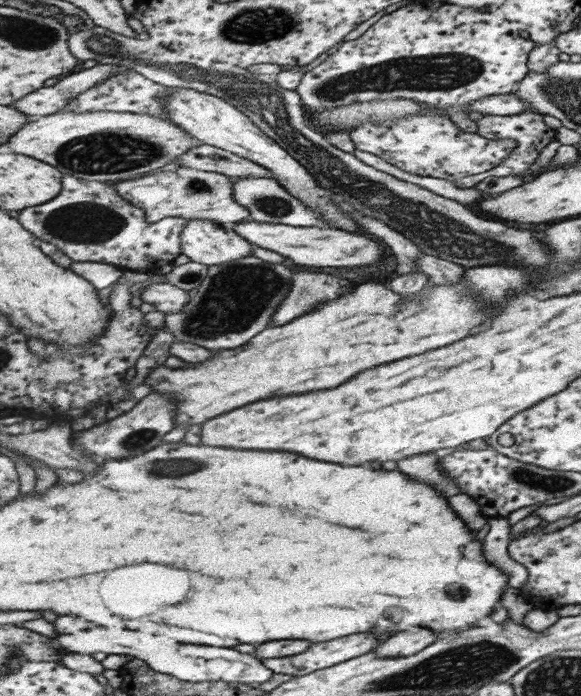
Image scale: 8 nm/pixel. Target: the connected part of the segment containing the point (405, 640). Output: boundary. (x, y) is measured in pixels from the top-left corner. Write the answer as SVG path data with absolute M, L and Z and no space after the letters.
M421 628L417 632L415 630L399 632L397 636L389 638L385 644L375 648L372 654L377 657L413 656L413 654L421 652L423 648L427 648L429 644L433 644L435 640L437 640L437 636L429 628Z

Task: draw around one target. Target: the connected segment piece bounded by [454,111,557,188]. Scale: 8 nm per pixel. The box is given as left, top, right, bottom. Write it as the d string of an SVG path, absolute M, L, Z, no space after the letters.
M530 111L524 114L517 114L516 116L485 116L478 120L479 128L478 134L489 139L501 140L501 139L513 139L517 142L516 151L509 156L509 158L503 160L501 165L491 171L477 174L476 176L465 176L457 179L454 183L459 188L473 188L477 186L479 182L483 182L485 178L492 177L506 177L521 175L539 158L539 154L551 144L551 142L557 141L557 130L549 128L543 120L541 113Z

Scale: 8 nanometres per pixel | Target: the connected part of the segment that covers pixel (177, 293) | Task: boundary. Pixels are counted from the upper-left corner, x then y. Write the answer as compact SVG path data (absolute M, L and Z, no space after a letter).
M169 283L145 285L140 294L143 302L151 303L161 313L181 312L189 304L189 293Z

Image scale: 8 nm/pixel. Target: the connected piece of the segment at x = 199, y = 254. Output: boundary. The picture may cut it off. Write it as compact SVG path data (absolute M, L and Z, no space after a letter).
M191 219L181 233L183 254L208 267L253 255L253 244L233 226L211 219Z

